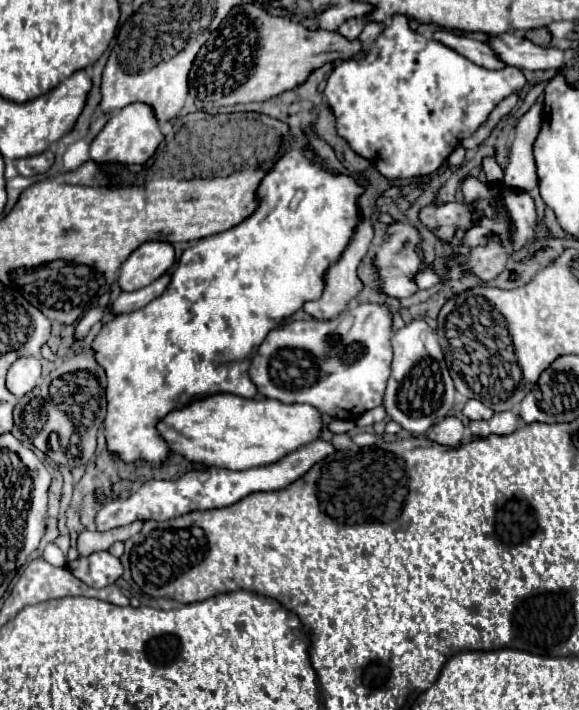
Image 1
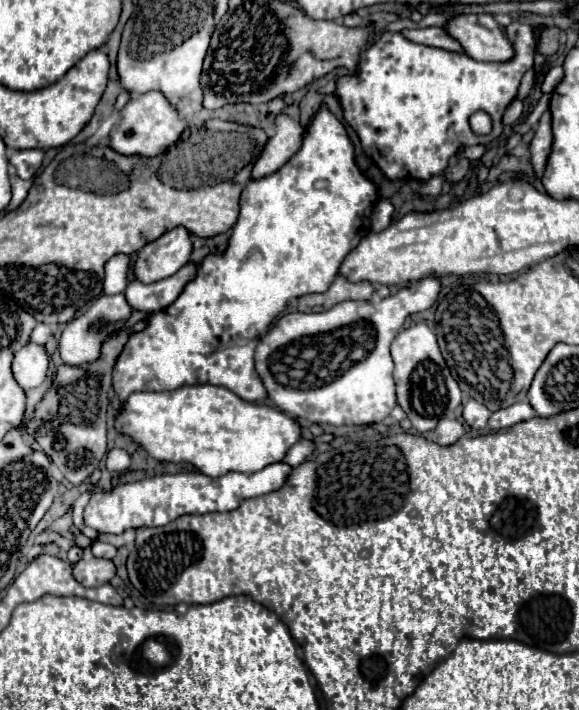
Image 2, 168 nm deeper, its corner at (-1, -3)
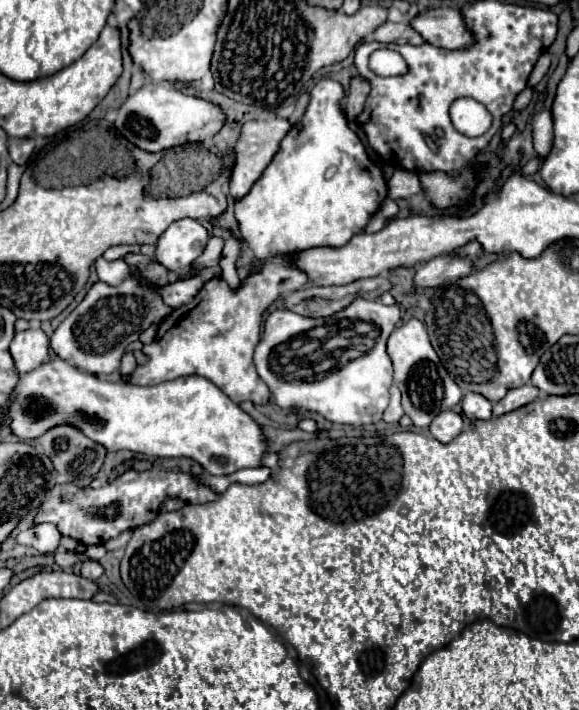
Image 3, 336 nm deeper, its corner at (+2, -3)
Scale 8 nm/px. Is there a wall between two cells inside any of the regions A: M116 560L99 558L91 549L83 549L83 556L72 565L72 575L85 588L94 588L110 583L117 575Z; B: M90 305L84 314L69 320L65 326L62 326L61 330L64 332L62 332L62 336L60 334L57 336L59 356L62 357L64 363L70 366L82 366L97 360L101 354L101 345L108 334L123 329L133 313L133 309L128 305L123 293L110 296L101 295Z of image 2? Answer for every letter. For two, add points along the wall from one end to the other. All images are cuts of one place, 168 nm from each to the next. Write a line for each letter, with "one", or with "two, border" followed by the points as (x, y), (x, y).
A: one
B: one

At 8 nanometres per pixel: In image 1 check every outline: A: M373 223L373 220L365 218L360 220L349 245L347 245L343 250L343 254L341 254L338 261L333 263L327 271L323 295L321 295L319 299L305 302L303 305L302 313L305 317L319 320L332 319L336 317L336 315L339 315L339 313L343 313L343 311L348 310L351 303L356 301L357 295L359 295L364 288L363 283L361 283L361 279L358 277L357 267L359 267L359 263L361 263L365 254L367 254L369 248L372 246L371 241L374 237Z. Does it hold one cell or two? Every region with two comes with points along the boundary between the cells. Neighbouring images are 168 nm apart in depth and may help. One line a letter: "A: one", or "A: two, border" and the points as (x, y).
A: one

